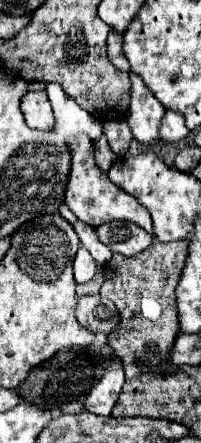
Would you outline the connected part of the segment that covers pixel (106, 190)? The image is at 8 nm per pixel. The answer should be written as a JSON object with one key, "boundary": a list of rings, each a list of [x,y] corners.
{"boundary":[[[76,137],[72,139],[72,171],[70,171],[70,181],[66,187],[64,203],[70,207],[70,211],[84,223],[98,227],[102,223],[120,219],[120,221],[132,221],[144,231],[152,233],[152,217],[148,211],[126,191],[116,187],[106,173],[102,173],[96,163],[94,163],[94,149],[92,141],[88,137]]]}

